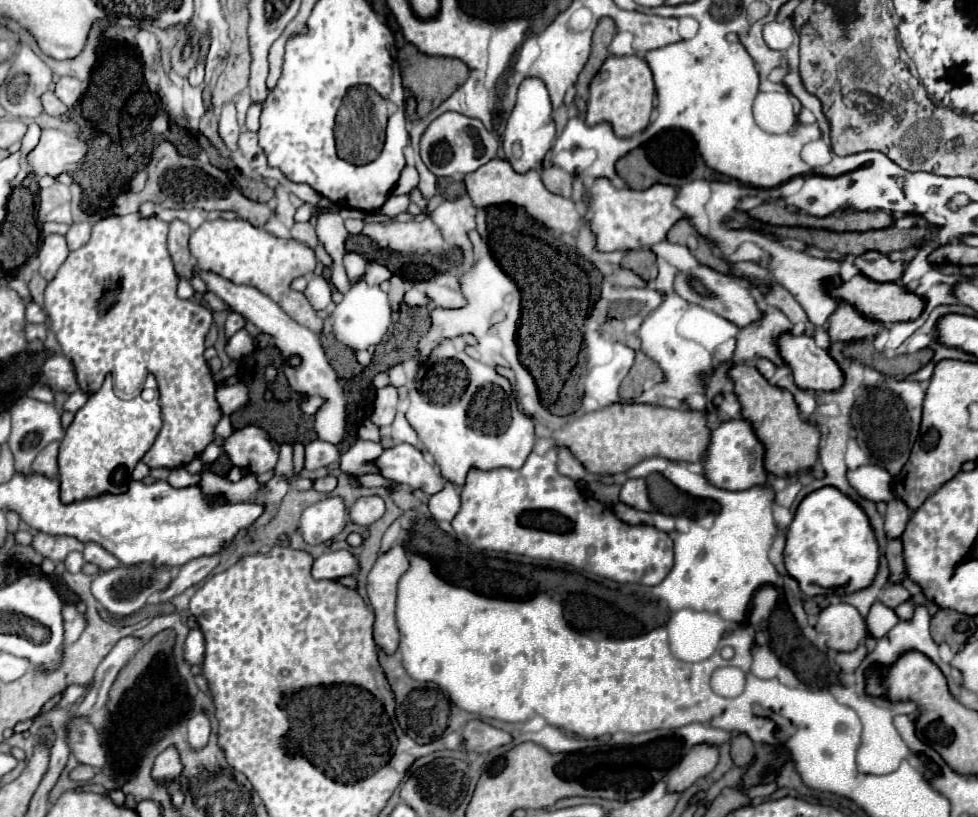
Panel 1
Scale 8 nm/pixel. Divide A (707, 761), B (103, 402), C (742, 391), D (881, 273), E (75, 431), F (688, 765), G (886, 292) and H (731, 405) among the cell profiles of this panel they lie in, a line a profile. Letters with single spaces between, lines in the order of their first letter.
A F
B E
C
D
G
H

